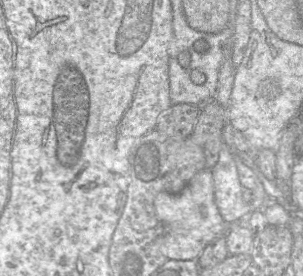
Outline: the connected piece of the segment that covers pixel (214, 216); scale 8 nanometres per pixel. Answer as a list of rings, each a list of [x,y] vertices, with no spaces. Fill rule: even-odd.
[[[205,168],[197,173],[178,194],[160,192],[154,200],[157,216],[165,227],[162,253],[173,260],[196,260],[204,248],[218,237],[226,236],[227,224],[215,203],[212,169]]]

